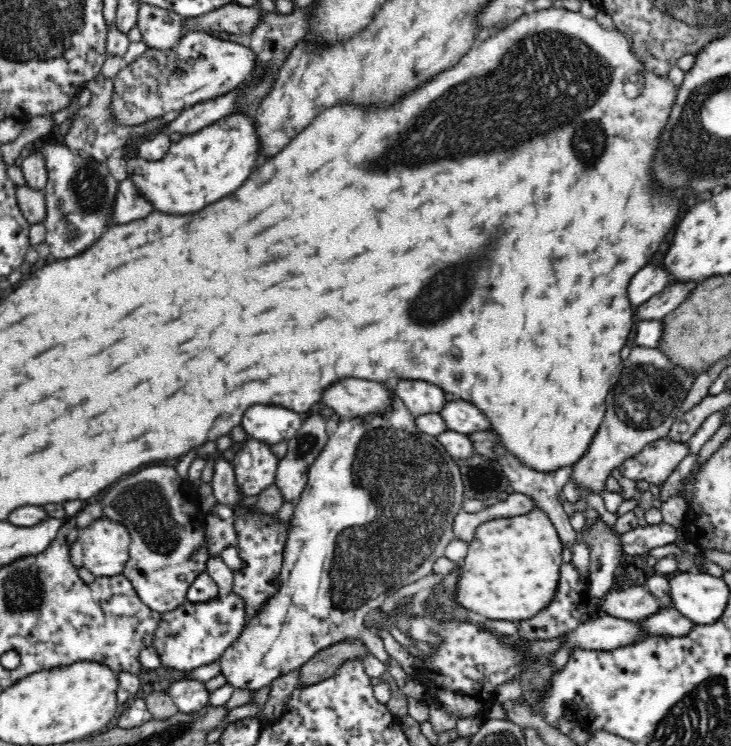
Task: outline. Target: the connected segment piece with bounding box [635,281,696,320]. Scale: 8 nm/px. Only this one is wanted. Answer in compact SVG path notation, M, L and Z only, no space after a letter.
M696 281L686 282L686 284L672 284L667 286L658 295L650 298L645 304L636 308L635 315L638 320L654 320L654 318L664 318L670 310L680 306L686 296L690 296L690 290L694 290Z

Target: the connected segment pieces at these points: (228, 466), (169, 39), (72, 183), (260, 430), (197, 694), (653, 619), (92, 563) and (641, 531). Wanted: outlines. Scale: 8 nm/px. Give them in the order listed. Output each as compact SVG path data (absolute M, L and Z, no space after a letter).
M215 458L211 483L214 496L220 504L236 506L238 500L244 497L236 485L234 465L231 462Z
M150 4L139 6L137 25L147 48L168 50L180 42L187 32L178 13Z
M33 144L32 151L42 153L46 162L47 186L43 191L47 209L43 224L46 227L46 244L56 261L70 256L78 256L88 246L74 244L92 244L98 240L110 226L119 182L111 176L106 164L98 164L91 157L82 159L72 153L65 144Z
M258 404L246 410L246 416L242 418L242 427L250 439L271 446L294 438L302 421L300 413L290 412L288 408Z
M185 678L172 683L168 693L180 712L190 714L190 712L196 712L196 710L204 708L209 702L208 689L204 687L204 684L200 680Z
M660 608L658 612L644 618L643 620L636 620L636 623L642 627L642 631L656 636L686 636L694 622L686 618L676 608Z
M108 518L95 520L86 528L79 529L77 540L83 548L83 566L97 578L107 578L120 574L129 559L131 534L129 530L118 522Z
M665 524L646 525L645 527L636 526L634 530L625 532L619 536L620 546L623 554L644 555L651 553L657 546L676 543L675 527Z

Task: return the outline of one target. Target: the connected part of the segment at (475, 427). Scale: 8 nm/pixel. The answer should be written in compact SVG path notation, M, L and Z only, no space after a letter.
M448 401L448 404L440 410L439 415L444 418L448 430L454 430L454 432L470 435L472 432L492 430L488 418L470 402Z

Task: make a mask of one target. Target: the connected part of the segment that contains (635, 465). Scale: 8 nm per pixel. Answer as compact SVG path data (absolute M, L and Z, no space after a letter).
M667 436L648 444L638 454L626 459L618 470L628 480L646 480L660 486L682 459L689 455L688 447L687 444L675 443Z

